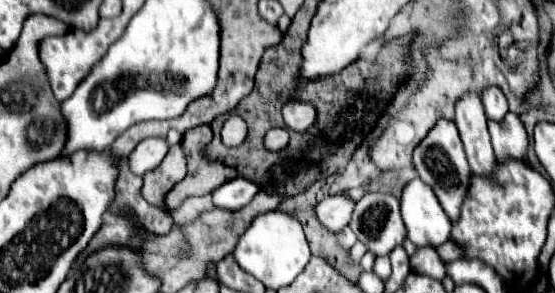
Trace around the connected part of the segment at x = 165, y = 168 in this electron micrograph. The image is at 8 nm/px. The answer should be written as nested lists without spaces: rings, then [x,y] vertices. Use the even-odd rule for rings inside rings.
[[[173,145],[161,165],[145,175],[145,183],[141,189],[141,197],[157,207],[163,207],[165,195],[173,189],[177,181],[181,181],[187,175],[185,169],[185,155],[181,151],[181,145]],[[161,191],[161,193],[159,193]]]

